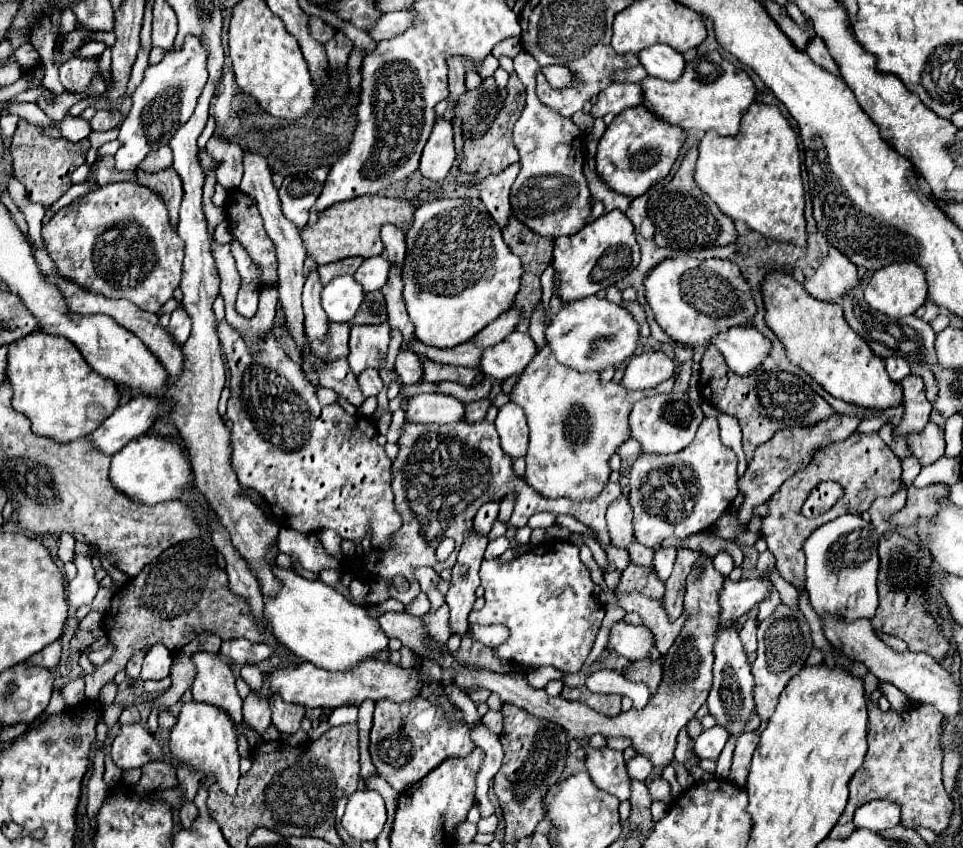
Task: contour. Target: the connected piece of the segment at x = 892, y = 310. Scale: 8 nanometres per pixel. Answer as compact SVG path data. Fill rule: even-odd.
M891 263L879 269L865 285L865 301L875 311L889 317L905 317L915 313L927 301L927 281L923 269L915 263Z

